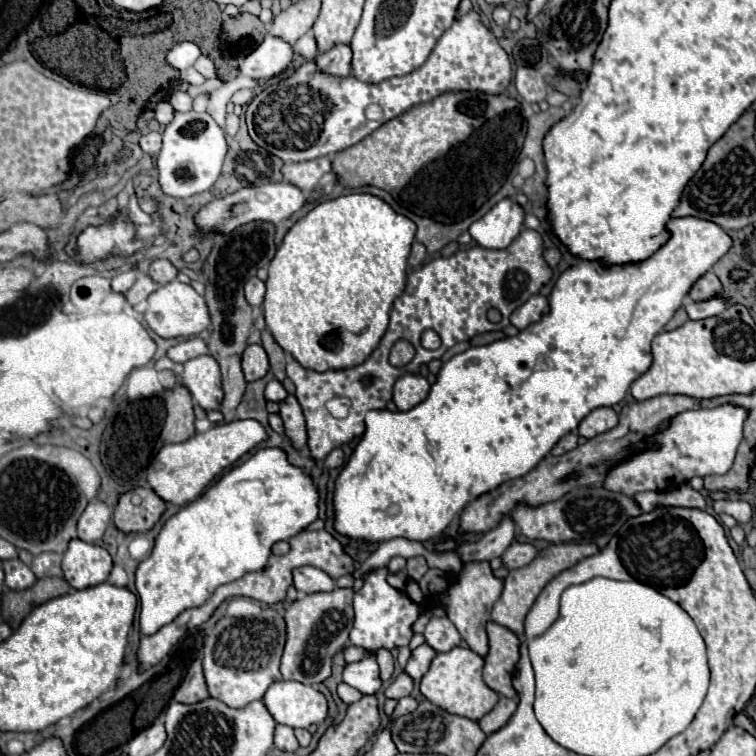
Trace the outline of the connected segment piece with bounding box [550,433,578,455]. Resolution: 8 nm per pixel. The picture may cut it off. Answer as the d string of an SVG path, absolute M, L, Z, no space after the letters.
M568 433L566 437L562 437L558 443L556 443L556 447L550 451L552 455L562 455L562 453L566 453L566 451L572 451L574 447L576 447L576 443L578 443L578 433Z

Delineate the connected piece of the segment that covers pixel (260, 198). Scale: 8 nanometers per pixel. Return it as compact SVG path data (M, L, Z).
M266 183L266 185L250 185L246 189L240 189L232 195L226 195L222 199L216 199L208 203L198 215L196 215L196 225L204 231L220 231L220 233L230 233L232 229L246 225L248 221L272 221L280 223L282 219L288 219L292 213L296 213L304 205L304 193L292 185L292 183Z

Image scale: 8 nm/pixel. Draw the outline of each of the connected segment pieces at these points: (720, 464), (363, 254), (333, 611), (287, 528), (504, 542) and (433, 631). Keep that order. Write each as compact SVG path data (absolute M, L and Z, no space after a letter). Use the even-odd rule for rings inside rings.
M732 405L680 413L680 417L672 421L672 429L666 429L664 433L660 433L660 437L654 437L654 441L660 443L658 451L644 451L632 457L632 461L620 465L620 469L612 469L612 477L608 477L604 485L612 491L632 497L642 491L676 489L690 477L724 475L732 467L736 449L742 441L744 419L746 411Z
M352 193L352 195L344 195L338 197L334 201L324 201L320 205L316 205L306 217L302 217L284 237L282 245L276 251L276 257L270 261L270 269L268 269L268 281L266 281L266 299L264 299L264 315L266 315L266 325L270 329L270 333L274 335L276 343L290 353L304 369L312 369L318 373L324 371L340 371L340 369L352 369L356 365L362 365L370 353L378 347L380 339L384 337L388 323L390 323L390 307L392 301L404 291L406 285L406 261L410 255L410 245L414 241L414 233L416 233L416 225L404 217L392 211L392 207L388 203L384 203L382 199L374 197L374 195L366 195L366 193Z
M334 589L330 593L312 593L296 599L286 607L286 645L282 653L280 673L288 681L304 685L324 683L332 675L332 659L348 647L348 635L354 625L352 589Z
M280 447L258 449L240 467L226 471L204 495L166 521L156 537L152 555L138 565L136 589L140 597L140 631L152 635L184 609L202 605L220 585L236 581L244 573L260 571L272 555L272 545L290 541L318 519L318 501L320 493L314 479L302 467L292 465L286 451Z
M504 515L500 525L494 527L492 531L488 531L480 541L476 543L466 543L460 545L458 555L462 561L490 561L494 557L500 557L506 547L510 547L510 543L514 541L514 521Z
M432 617L426 625L424 637L426 643L438 653L446 653L462 643L458 629L452 625L452 621L448 621L448 617Z

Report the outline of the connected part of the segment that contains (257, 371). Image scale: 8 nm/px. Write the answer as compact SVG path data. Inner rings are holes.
M262 345L246 347L246 381L262 379L268 373L268 355Z

